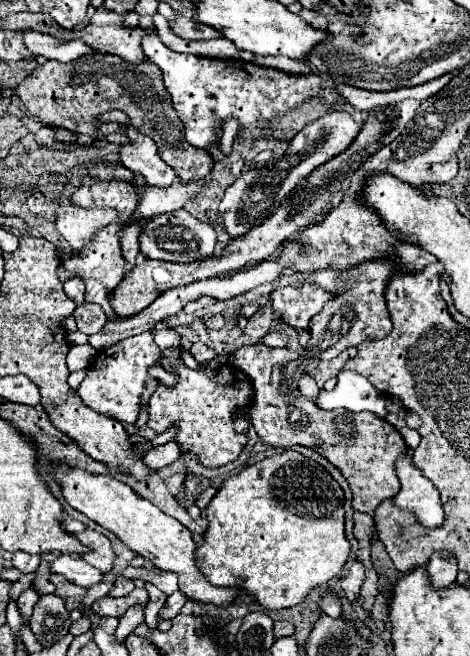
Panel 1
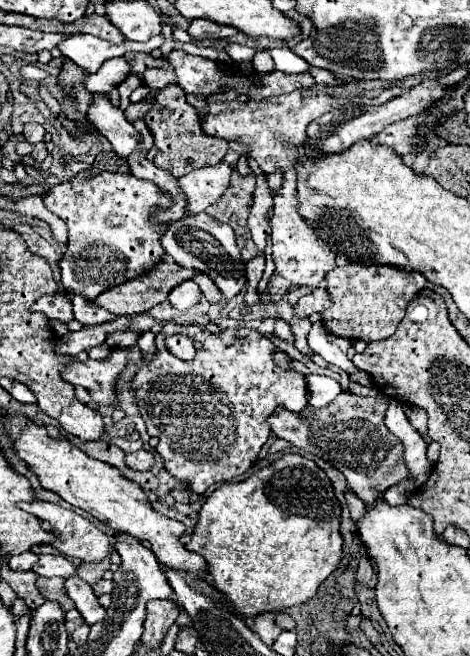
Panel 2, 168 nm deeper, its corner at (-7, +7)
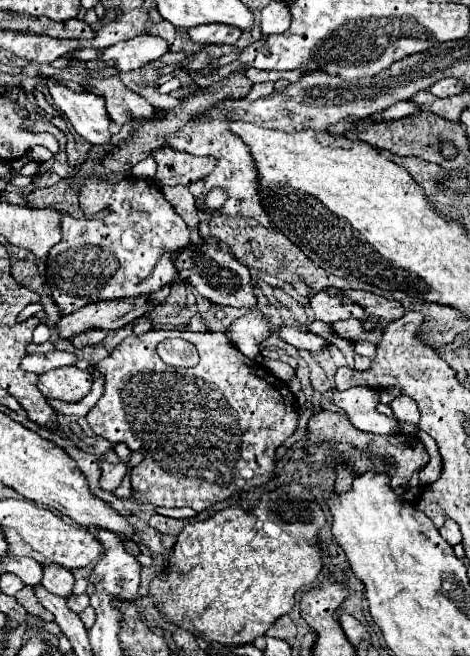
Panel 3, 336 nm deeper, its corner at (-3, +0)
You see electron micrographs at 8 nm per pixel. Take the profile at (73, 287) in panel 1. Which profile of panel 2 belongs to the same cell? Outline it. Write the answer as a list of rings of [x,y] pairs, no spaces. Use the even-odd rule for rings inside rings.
[[[73,295],[71,303],[73,303],[75,319],[81,321],[83,325],[95,325],[95,323],[105,323],[105,321],[113,319],[113,313],[107,313],[107,309],[95,305],[93,301],[89,301],[83,295]]]

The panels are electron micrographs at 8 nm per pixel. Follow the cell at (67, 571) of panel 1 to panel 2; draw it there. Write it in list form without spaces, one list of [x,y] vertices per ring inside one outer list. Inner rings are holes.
[[[39,555],[39,563],[33,567],[33,571],[41,577],[69,577],[77,575],[77,569],[79,565],[65,555]]]

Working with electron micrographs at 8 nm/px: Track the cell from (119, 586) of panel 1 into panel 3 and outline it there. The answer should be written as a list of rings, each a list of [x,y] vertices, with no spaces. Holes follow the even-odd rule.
[[[81,594],[81,596],[69,596],[69,598],[67,598],[67,606],[69,606],[75,614],[79,614],[79,612],[83,612],[83,610],[89,606],[89,598],[87,598],[85,594]]]

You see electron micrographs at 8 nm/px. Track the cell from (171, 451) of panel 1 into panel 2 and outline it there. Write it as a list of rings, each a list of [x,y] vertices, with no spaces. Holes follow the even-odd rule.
[[[135,451],[135,453],[129,453],[125,457],[125,463],[131,467],[131,469],[137,469],[137,471],[147,471],[153,467],[153,461],[155,461],[155,453],[151,451]]]

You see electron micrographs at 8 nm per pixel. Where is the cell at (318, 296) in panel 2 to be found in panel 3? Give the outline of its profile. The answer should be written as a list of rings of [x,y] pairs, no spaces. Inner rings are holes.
[[[319,292],[311,298],[311,310],[315,312],[315,318],[321,322],[329,322],[335,324],[339,320],[349,320],[349,318],[357,318],[363,324],[363,330],[371,332],[379,326],[379,318],[367,314],[359,304],[355,304],[353,300],[349,300],[343,294],[335,294],[335,292]]]

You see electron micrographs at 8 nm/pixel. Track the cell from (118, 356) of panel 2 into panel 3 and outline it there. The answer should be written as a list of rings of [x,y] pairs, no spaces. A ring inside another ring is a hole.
[[[77,366],[55,368],[55,370],[39,376],[37,388],[41,390],[41,394],[45,398],[55,398],[55,400],[63,400],[63,402],[79,402],[81,400],[81,374],[85,374],[85,370],[79,370]]]

